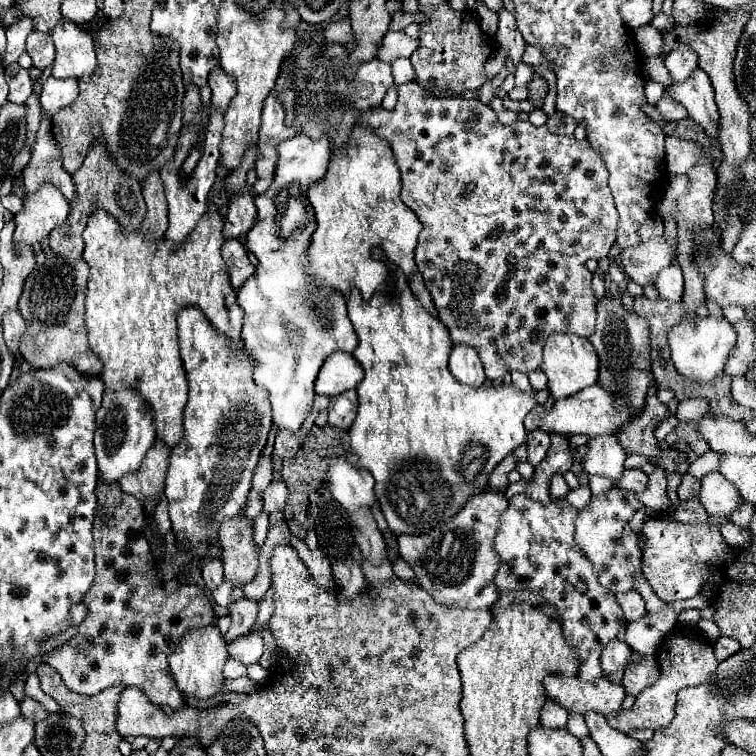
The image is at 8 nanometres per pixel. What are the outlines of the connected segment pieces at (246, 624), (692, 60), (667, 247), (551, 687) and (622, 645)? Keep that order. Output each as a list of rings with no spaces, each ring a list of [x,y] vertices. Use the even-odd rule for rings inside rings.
[[[241,599],[237,603],[231,603],[229,611],[231,611],[233,625],[227,631],[227,635],[223,637],[227,643],[231,643],[237,637],[243,637],[251,631],[251,627],[255,625],[255,619],[257,619],[257,603],[249,601],[249,599]]]
[[[689,45],[677,47],[673,53],[669,53],[665,57],[665,65],[667,65],[673,81],[685,81],[689,77],[689,73],[695,71],[697,61],[699,61],[699,55]]]
[[[661,235],[649,241],[641,241],[639,245],[633,245],[623,251],[623,271],[629,279],[633,279],[639,285],[653,283],[661,269],[669,267],[677,251],[677,239],[669,235]]]
[[[547,675],[543,679],[545,693],[551,699],[557,699],[561,707],[565,707],[569,713],[581,713],[597,711],[601,715],[617,713],[623,699],[625,689],[621,685],[615,685],[609,681],[609,677],[599,677],[595,681],[583,681],[577,675]]]
[[[613,639],[605,645],[603,653],[601,653],[601,669],[605,675],[615,673],[617,669],[625,667],[629,663],[629,655],[631,655],[631,647],[625,641]]]

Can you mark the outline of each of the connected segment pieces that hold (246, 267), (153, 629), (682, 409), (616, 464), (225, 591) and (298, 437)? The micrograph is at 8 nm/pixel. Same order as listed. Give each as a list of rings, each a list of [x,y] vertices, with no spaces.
[[[227,239],[221,249],[221,255],[227,263],[231,285],[237,291],[243,285],[243,281],[255,273],[255,267],[249,263],[247,249],[243,247],[243,243],[239,239]]]
[[[123,493],[121,503],[115,507],[111,515],[103,515],[101,511],[97,511],[93,523],[97,577],[89,593],[83,597],[83,603],[87,605],[87,617],[77,627],[77,635],[71,641],[63,643],[57,651],[53,649],[49,655],[45,655],[43,661],[55,667],[63,683],[75,693],[97,695],[103,689],[119,683],[135,685],[147,693],[151,703],[169,705],[175,711],[183,707],[183,695],[175,685],[167,658],[189,627],[201,627],[205,623],[201,613],[195,609],[195,603],[183,605],[183,587],[175,593],[163,591],[163,585],[155,571],[155,559],[151,555],[149,541],[143,535],[143,525],[145,525],[143,501],[139,501],[133,495]]]
[[[697,397],[697,399],[685,399],[683,403],[679,403],[675,415],[679,421],[687,421],[687,419],[699,419],[707,411],[709,411],[709,401]]]
[[[615,433],[599,435],[589,439],[587,443],[583,469],[589,475],[605,475],[613,483],[617,483],[617,477],[623,473],[625,457],[627,457],[627,451],[621,447]]]
[[[223,581],[213,593],[211,593],[211,597],[213,601],[217,603],[217,605],[221,607],[227,607],[231,601],[229,601],[229,595],[231,595],[231,589],[233,589],[233,585],[229,583],[229,581]]]
[[[281,431],[281,433],[277,433],[277,437],[275,437],[275,457],[279,457],[281,461],[285,459],[285,457],[293,457],[293,455],[298,451],[300,445],[303,443],[305,439],[305,433],[303,431]]]

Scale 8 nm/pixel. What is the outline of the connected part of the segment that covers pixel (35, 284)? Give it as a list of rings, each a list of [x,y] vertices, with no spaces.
[[[53,255],[53,257],[47,257],[43,265],[37,265],[31,271],[31,277],[25,279],[23,295],[19,299],[19,311],[27,321],[27,331],[21,337],[19,351],[33,365],[33,369],[49,369],[49,367],[55,367],[57,363],[69,363],[85,375],[99,375],[101,373],[103,361],[87,345],[87,329],[85,329],[87,275],[89,275],[89,267],[83,259],[71,261],[71,259]]]

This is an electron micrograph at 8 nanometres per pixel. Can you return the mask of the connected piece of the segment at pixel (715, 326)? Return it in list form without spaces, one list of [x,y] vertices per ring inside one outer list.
[[[695,317],[695,319],[685,319],[681,323],[675,323],[667,331],[667,345],[671,351],[671,361],[675,363],[675,369],[691,377],[699,383],[707,383],[715,379],[719,373],[723,373],[723,365],[727,361],[727,355],[735,347],[737,341],[737,331],[735,327],[725,319],[725,317]]]

